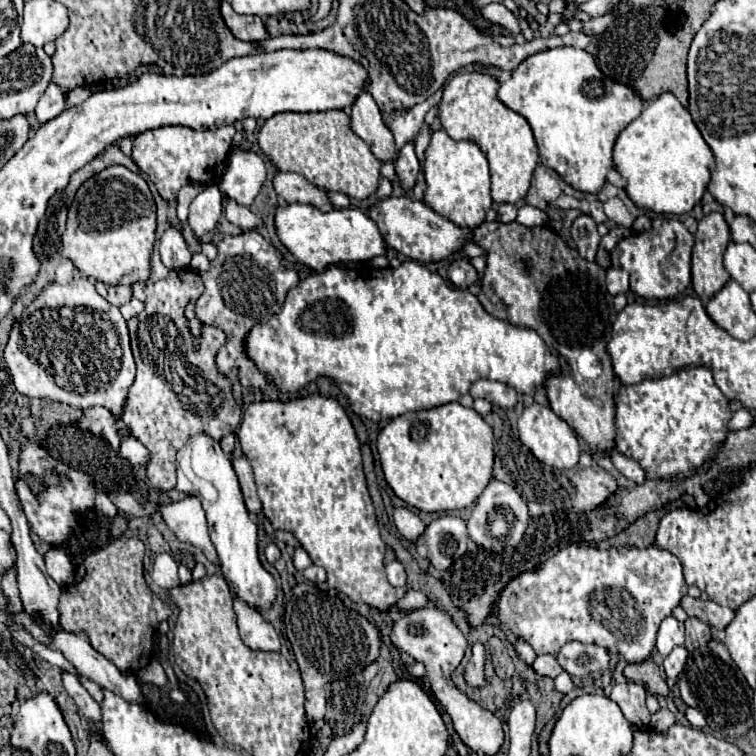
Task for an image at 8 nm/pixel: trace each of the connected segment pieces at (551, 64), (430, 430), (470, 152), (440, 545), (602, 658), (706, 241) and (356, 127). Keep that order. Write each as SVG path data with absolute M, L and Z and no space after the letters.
M573 46L543 50L525 58L513 70L513 76L501 82L497 96L507 108L521 114L529 122L537 140L541 162L553 168L573 188L581 192L591 192L591 194L597 194L601 190L601 186L605 184L607 172L613 168L611 154L613 154L613 144L617 136L643 110L643 100L635 96L631 88L605 78L603 72L597 68L593 56Z
M459 402L393 418L379 432L377 450L395 496L423 512L469 508L493 478L493 428Z
M445 130L431 132L429 148L421 166L425 174L425 204L437 214L449 218L457 226L477 228L485 222L485 212L491 208L491 184L487 158L475 142L455 142Z
M439 516L433 520L421 538L415 542L417 552L435 568L447 570L457 558L467 552L467 528L459 516Z
M569 642L569 648L565 648L565 654L561 654L561 660L563 670L574 677L603 672L611 662L605 648L581 642Z
M719 212L699 220L691 258L691 278L697 296L707 302L717 294L731 276L723 268L723 252L729 244L729 226Z
M361 92L349 112L351 130L371 148L379 160L391 160L395 156L395 144L389 128L381 120L381 112L369 92Z

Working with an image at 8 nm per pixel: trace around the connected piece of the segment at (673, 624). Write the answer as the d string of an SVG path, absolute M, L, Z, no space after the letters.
M667 616L657 632L657 650L661 656L667 656L675 646L681 646L685 640L685 626L673 616Z

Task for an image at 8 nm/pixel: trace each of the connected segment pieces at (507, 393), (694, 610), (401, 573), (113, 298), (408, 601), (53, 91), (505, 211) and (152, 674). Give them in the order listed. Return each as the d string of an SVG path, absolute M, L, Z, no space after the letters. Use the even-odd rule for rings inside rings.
M477 380L471 384L471 392L473 398L485 398L501 408L513 408L517 404L517 392L503 382L497 380Z
M685 596L681 606L689 616L699 618L713 630L724 630L734 619L736 611L729 607L722 607L713 600L701 600L701 598L691 598Z
M393 558L387 564L387 578L389 578L389 584L393 584L393 586L405 586L407 584L405 568L403 568L403 564L397 558Z
M109 286L107 300L115 306L123 306L131 300L131 286Z
M409 590L403 600L399 600L399 608L401 610L419 610L419 608L425 608L429 604L429 598L423 594L423 592L415 592L415 590Z
M49 84L45 94L39 98L39 104L35 108L35 116L37 116L39 124L45 124L45 122L57 118L65 108L67 108L67 102L63 98L61 88L57 84Z
M499 204L495 206L497 210L497 222L513 222L517 216L517 206L513 204Z
M153 660L149 666L145 666L143 670L139 670L139 680L141 682L151 682L151 684L157 684L157 686L163 686L167 682L167 674L163 670L163 666Z

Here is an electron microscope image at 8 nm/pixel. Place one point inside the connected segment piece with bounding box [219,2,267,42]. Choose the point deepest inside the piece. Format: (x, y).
(247, 28)

